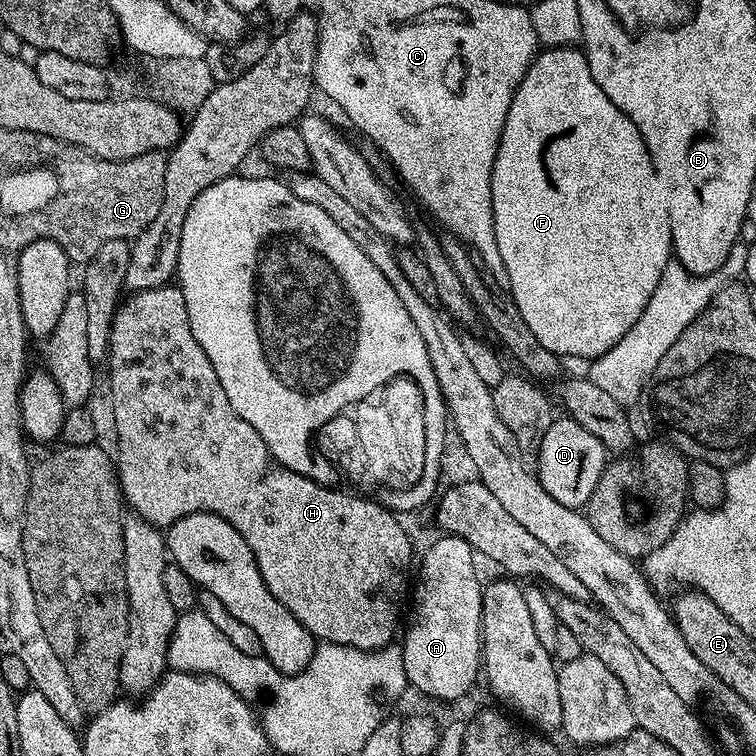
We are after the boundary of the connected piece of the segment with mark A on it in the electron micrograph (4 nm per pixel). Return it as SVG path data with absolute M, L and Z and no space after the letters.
M447 534L438 537L440 539L434 541L424 554L418 582L414 584L414 614L412 622L408 628L408 633L404 636L404 644L402 643L402 651L404 653L405 662L405 676L408 679L408 684L412 688L416 687L418 691L425 692L428 696L433 696L436 700L460 700L472 688L472 683L476 680L482 672L482 641L481 641L481 594L483 592L483 585L476 578L474 572L474 564L472 564L472 556L474 551L465 539L458 538L457 536L450 536Z

